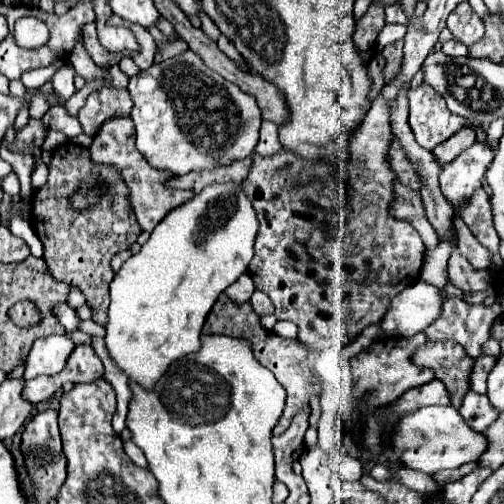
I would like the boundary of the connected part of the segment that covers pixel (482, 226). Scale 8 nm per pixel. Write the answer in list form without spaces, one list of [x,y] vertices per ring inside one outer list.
[[[480,188],[476,190],[470,200],[456,208],[456,214],[464,220],[464,224],[472,230],[472,234],[486,246],[490,252],[498,252],[498,234],[492,226],[492,210],[486,192]]]

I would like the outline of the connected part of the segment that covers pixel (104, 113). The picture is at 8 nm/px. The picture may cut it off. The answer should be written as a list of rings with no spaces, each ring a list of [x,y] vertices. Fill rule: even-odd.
[[[102,88],[98,92],[92,92],[84,104],[84,108],[78,112],[78,120],[86,134],[94,136],[96,130],[112,118],[126,118],[130,116],[134,102],[130,98],[130,92],[126,88]],[[114,100],[118,100],[118,106],[114,106]]]

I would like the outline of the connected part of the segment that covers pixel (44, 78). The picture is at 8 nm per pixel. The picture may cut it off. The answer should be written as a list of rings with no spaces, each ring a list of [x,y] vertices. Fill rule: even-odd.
[[[56,64],[46,66],[46,68],[38,68],[38,70],[28,70],[28,72],[24,72],[22,82],[28,90],[36,90],[44,82],[48,82],[54,76],[54,72],[56,72]]]

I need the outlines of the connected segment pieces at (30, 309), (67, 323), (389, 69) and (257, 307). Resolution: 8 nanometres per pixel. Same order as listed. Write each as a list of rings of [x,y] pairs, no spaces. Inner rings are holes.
[[[30,302],[14,304],[10,308],[10,318],[18,326],[34,326],[40,322],[40,314],[38,314],[38,310],[34,310],[34,306],[30,306]]]
[[[66,302],[54,304],[54,314],[56,314],[58,322],[64,326],[64,330],[76,330],[78,328],[80,318],[76,316],[76,312]]]
[[[398,40],[398,42],[392,42],[388,44],[384,50],[382,50],[382,56],[386,60],[386,66],[384,68],[384,84],[388,84],[398,76],[400,71],[402,59],[403,59],[403,46],[404,42]]]
[[[254,292],[254,296],[252,296],[252,306],[254,306],[254,312],[258,314],[258,316],[266,316],[266,314],[274,314],[274,306],[272,306],[272,300],[266,296],[266,294],[262,294],[262,292]]]

